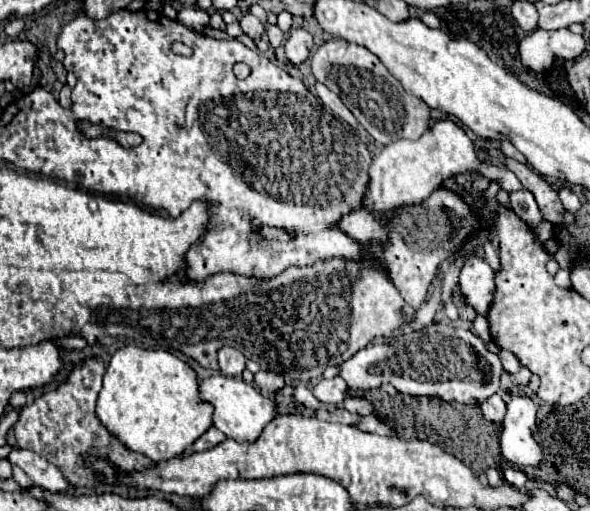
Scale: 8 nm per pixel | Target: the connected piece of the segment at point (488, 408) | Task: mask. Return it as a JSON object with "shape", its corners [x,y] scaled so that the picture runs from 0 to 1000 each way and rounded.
{"shape":[[[846,771],[829,775],[819,791],[815,791],[815,806],[822,814],[822,822],[829,826],[849,826],[856,814],[856,787],[849,783]]]}

